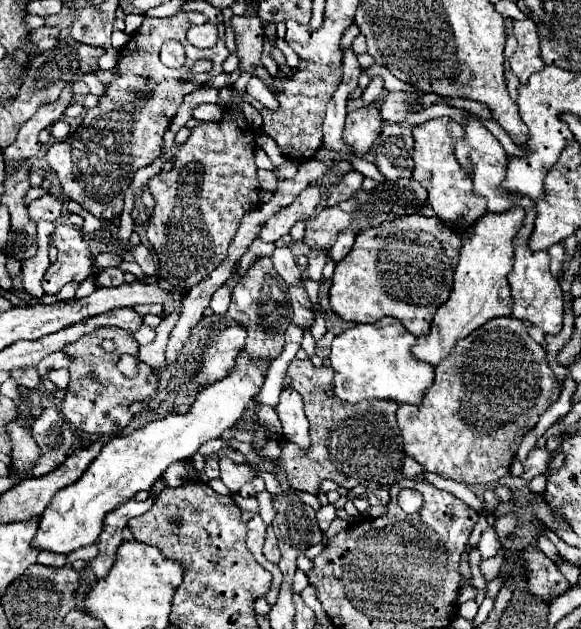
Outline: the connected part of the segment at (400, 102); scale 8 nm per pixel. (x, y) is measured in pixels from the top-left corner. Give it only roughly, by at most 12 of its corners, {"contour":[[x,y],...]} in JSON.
{"contour":[[390,92],[380,104],[384,122],[402,122],[418,96]]}

